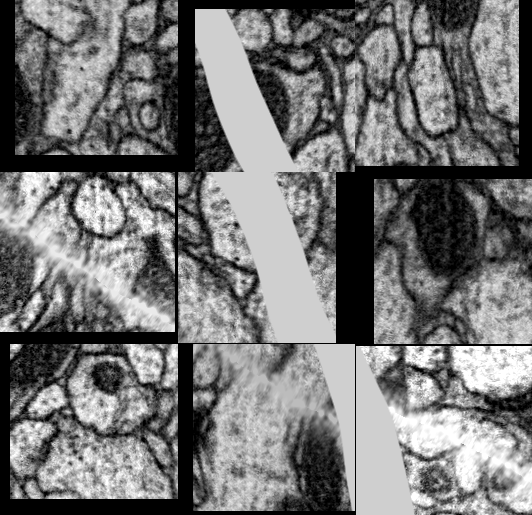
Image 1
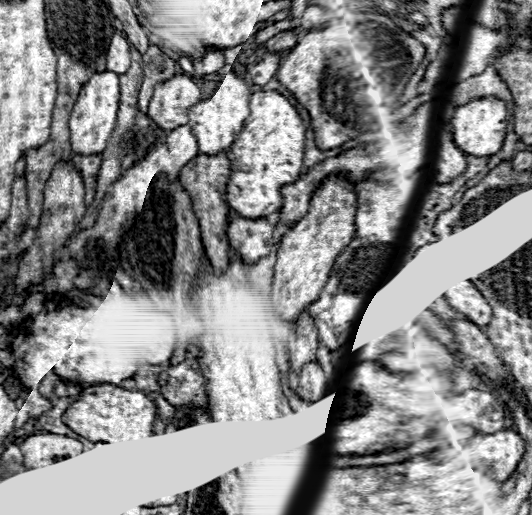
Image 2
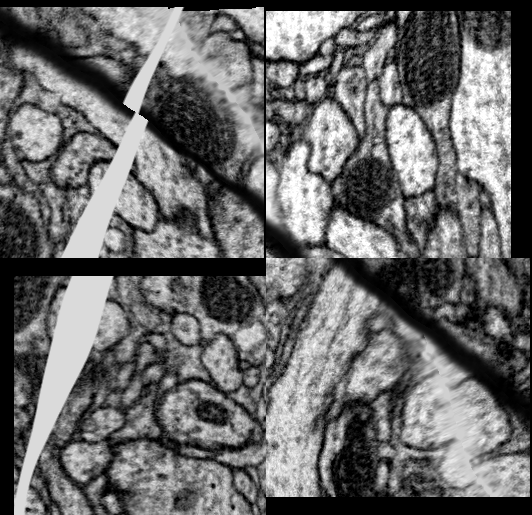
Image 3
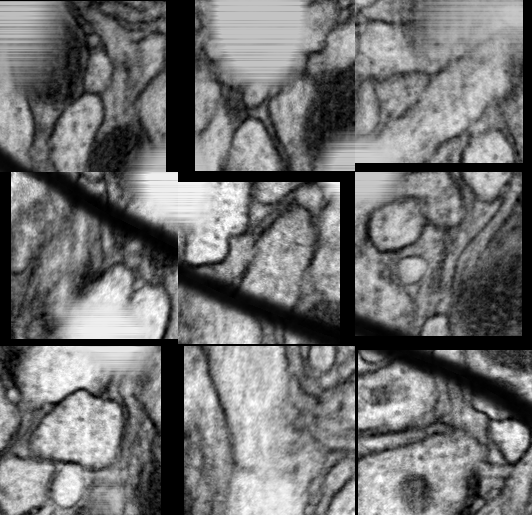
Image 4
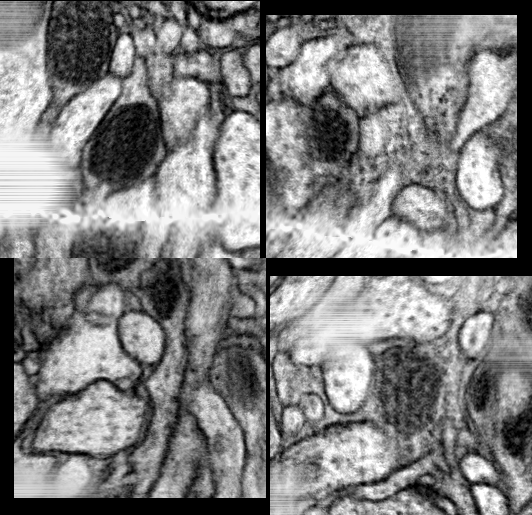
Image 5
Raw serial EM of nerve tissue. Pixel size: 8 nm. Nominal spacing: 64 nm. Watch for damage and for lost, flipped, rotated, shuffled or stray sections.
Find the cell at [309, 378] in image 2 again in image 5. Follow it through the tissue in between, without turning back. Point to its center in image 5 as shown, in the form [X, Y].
[293, 420]

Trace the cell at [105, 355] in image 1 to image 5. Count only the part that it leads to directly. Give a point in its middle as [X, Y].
[346, 457]

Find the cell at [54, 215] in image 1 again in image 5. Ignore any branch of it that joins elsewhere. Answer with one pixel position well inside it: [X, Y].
[416, 203]

